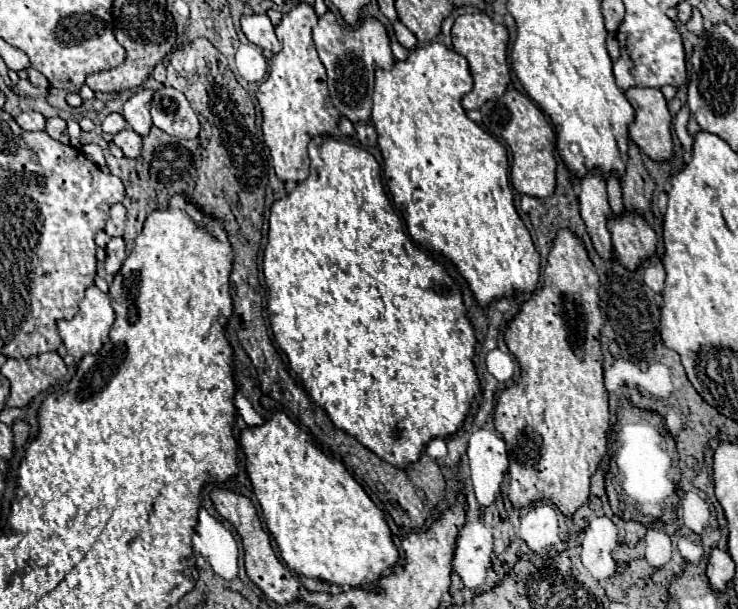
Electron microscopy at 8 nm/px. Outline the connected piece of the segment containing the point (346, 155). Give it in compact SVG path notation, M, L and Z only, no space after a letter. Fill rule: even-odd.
M316 135L310 145L310 175L298 183L286 197L280 201L274 201L270 209L270 229L268 229L268 243L264 249L264 261L262 271L268 285L268 315L270 325L274 331L274 339L282 347L282 351L288 355L290 367L296 371L302 385L308 389L310 397L316 405L324 407L334 425L348 435L356 437L364 447L374 451L380 459L404 467L408 463L418 461L420 453L424 451L426 443L434 437L446 437L460 429L464 423L464 417L470 409L472 399L480 391L480 381L476 377L476 369L472 363L474 357L474 327L470 319L466 317L466 307L462 299L462 287L460 283L446 271L446 267L436 261L428 251L418 247L410 235L404 231L404 225L400 217L396 215L384 185L380 177L380 165L374 159L372 153L368 153L360 145L346 143L342 139Z

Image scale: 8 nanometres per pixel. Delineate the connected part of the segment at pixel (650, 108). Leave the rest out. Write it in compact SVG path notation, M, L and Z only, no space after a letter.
M630 87L626 99L634 107L634 121L628 127L632 141L654 161L672 157L672 117L660 89Z

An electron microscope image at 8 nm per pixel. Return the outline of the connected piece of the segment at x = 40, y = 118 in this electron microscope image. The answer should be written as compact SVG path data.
M22 111L18 117L16 117L16 123L26 129L26 131L40 131L44 129L44 115L42 113L36 113L36 111Z

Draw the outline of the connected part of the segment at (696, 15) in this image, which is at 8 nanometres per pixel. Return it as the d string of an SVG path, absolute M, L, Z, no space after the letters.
M694 9L692 11L692 17L690 17L690 21L686 23L686 29L690 29L692 33L696 33L696 35L700 35L702 31L704 31L704 25L702 25L702 13L698 11L698 9Z

